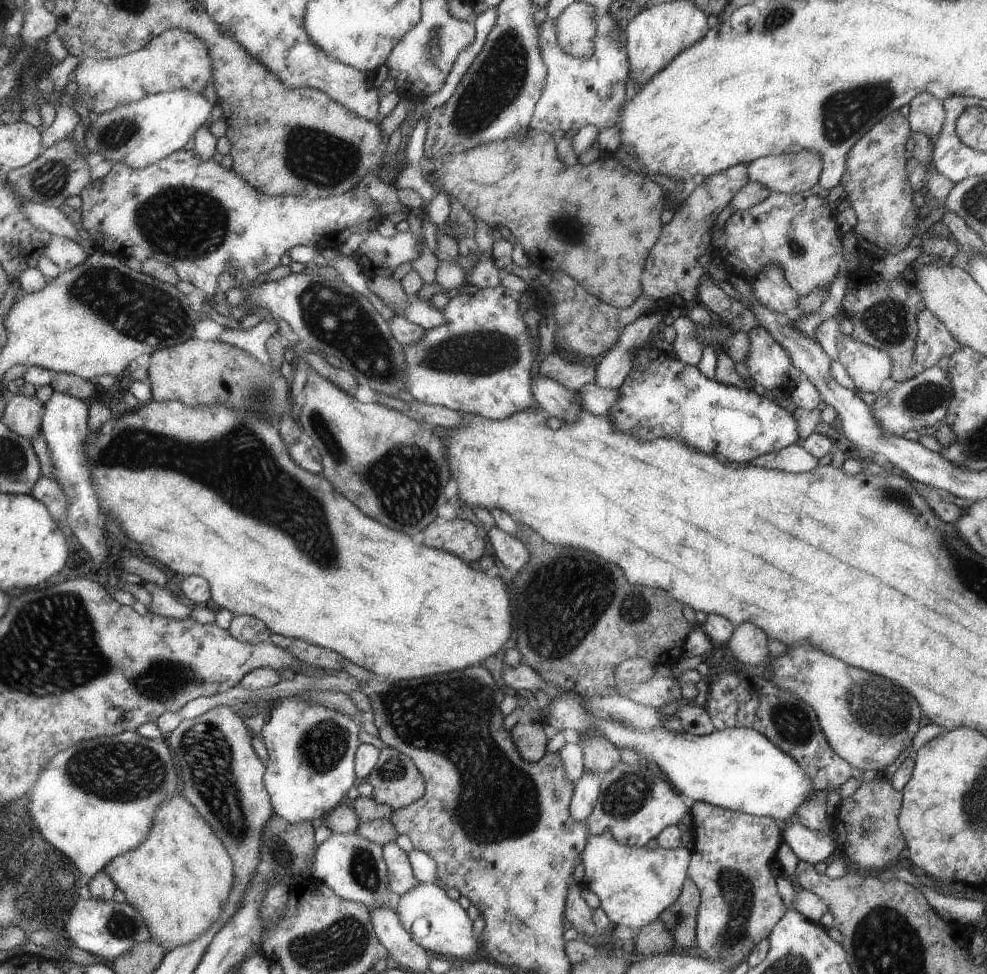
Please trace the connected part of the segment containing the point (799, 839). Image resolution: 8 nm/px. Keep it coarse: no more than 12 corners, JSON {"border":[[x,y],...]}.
{"border":[[795,819],[783,840],[812,865],[839,851],[833,837]]}

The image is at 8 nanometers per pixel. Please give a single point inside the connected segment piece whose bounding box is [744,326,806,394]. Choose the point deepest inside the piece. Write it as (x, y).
(769, 365)

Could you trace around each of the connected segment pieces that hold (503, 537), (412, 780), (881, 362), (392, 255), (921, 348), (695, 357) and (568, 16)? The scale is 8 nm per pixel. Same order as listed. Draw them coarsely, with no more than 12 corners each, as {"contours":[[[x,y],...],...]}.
{"contours":[[[497,526],[485,533],[493,554],[517,572],[529,553],[516,536]],[[385,744],[366,780],[393,811],[425,792],[413,760]],[[839,334],[837,362],[855,392],[879,392],[889,353]],[[409,230],[369,233],[351,253],[367,278],[413,262],[422,243]],[[927,309],[918,315],[914,362],[931,368],[961,348]],[[686,316],[672,322],[675,358],[696,366],[702,353],[694,322]],[[589,3],[567,6],[555,22],[559,45],[589,58],[597,22]]]}

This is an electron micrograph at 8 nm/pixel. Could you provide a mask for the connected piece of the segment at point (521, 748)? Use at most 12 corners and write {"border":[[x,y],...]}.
{"border":[[540,722],[515,723],[509,732],[525,762],[545,754]]}

